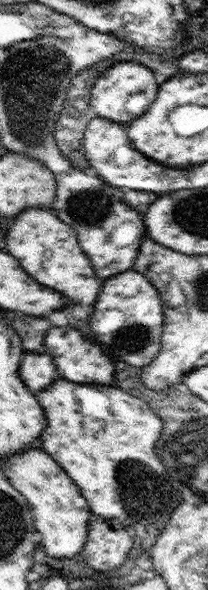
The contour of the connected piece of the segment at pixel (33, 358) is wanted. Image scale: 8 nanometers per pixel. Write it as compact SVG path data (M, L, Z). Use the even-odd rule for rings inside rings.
M30 352L26 354L26 358L22 360L19 369L20 380L34 393L44 390L46 386L50 386L52 380L60 378L54 366L54 360L48 354L38 354L38 352Z

